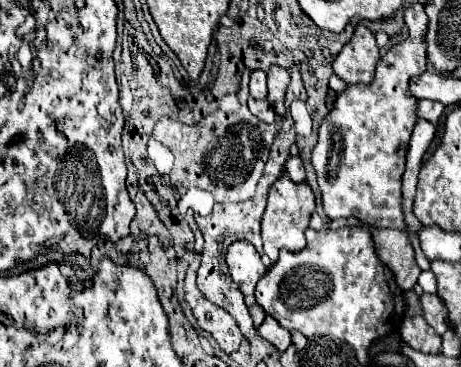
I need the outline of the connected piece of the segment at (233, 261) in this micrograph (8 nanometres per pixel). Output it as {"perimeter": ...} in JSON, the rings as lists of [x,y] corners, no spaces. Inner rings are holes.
{"perimeter":[[[250,242],[230,244],[230,248],[226,252],[226,264],[230,268],[232,280],[238,284],[240,292],[244,294],[246,306],[248,306],[250,316],[254,320],[254,328],[258,328],[262,324],[262,320],[266,318],[266,312],[256,302],[254,288],[256,288],[258,280],[266,274],[266,266],[262,264],[260,254],[256,252],[256,248]]]}

